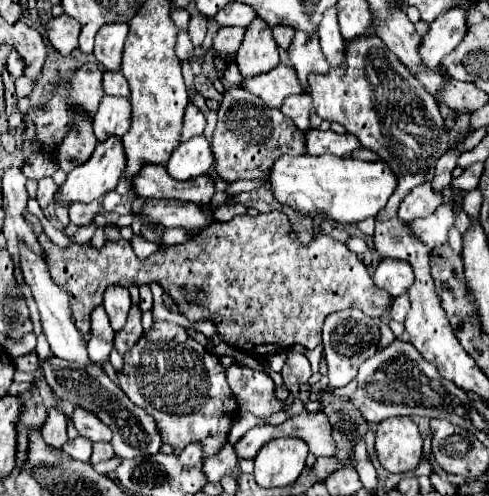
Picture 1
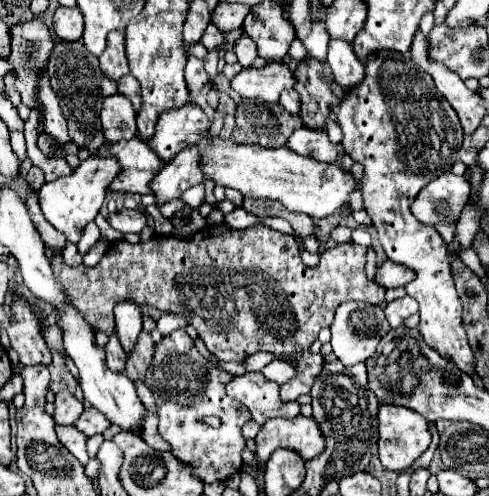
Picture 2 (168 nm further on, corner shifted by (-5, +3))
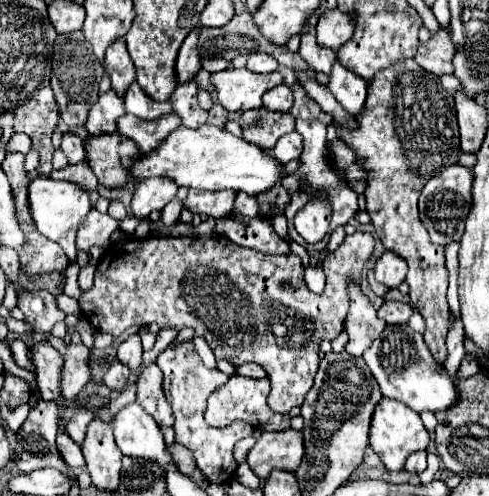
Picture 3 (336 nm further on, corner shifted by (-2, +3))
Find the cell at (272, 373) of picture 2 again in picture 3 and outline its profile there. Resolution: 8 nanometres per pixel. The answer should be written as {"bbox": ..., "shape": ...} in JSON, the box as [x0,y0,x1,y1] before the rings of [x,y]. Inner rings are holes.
{"bbox":[235,363,265,379],"shape":[[[245,363],[245,365],[239,365],[235,369],[237,369],[237,375],[243,375],[243,377],[253,377],[253,379],[263,379],[265,377],[263,367],[259,367],[257,363]]]}

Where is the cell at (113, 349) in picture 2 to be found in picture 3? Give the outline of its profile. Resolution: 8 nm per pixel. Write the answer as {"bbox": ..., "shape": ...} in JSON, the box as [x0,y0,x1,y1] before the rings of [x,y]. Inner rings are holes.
{"bbox":[103,359,129,389],"shape":[[[113,359],[109,363],[109,371],[105,373],[103,377],[103,383],[109,387],[109,389],[123,389],[125,383],[127,383],[127,377],[129,377],[129,367],[123,365],[119,359]]]}

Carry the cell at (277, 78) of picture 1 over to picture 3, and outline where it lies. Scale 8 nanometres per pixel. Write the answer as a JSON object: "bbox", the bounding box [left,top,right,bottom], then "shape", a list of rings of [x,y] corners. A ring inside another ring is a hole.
{"bbox":[213,69,283,111],"shape":[[[225,69],[213,73],[213,85],[217,87],[219,103],[227,111],[245,111],[261,107],[261,97],[283,83],[283,75],[273,73],[253,73],[249,69]]]}

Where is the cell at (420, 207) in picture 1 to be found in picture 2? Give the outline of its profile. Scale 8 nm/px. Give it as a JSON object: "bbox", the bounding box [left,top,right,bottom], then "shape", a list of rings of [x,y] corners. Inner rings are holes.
{"bbox":[412,162,470,227],"shape":[[[456,162],[450,169],[452,173],[440,175],[418,193],[412,203],[412,213],[420,223],[430,227],[440,221],[448,221],[452,225],[458,223],[458,217],[470,197],[470,183],[464,177],[458,177],[465,170],[464,163]]]}

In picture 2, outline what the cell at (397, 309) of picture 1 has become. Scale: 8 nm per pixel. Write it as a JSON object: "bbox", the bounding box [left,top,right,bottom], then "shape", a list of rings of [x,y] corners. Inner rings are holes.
{"bbox":[384,295,418,327],"shape":[[[406,295],[402,299],[396,299],[396,301],[388,303],[386,309],[384,309],[384,313],[388,317],[388,323],[392,327],[396,327],[396,325],[402,325],[410,315],[418,313],[418,303],[412,297]]]}

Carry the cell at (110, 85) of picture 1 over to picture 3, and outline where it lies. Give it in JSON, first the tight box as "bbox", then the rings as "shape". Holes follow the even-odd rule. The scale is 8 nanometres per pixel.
{"bbox":[123,81,173,119],"shape":[[[135,81],[125,91],[123,99],[125,99],[127,113],[131,113],[139,119],[155,119],[155,117],[161,117],[161,115],[173,111],[173,107],[169,103],[157,105],[157,101],[149,101],[149,97],[145,97],[145,91]]]}

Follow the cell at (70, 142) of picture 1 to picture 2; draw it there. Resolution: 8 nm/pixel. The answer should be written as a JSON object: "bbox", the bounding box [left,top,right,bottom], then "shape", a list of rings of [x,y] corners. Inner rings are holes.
{"bbox":[48,41,106,153],"shape":[[[60,41],[56,43],[50,63],[48,63],[48,77],[50,85],[60,99],[60,109],[64,117],[68,119],[68,131],[72,141],[80,149],[88,149],[90,153],[96,153],[106,139],[100,129],[100,109],[102,109],[102,93],[100,93],[100,81],[102,81],[102,71],[98,65],[98,57],[88,53],[82,41]]]}

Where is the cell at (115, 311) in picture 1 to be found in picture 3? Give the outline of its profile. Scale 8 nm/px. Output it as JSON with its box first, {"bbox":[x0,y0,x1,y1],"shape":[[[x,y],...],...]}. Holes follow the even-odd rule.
{"bbox":[117,335,143,369],"shape":[[[139,335],[127,337],[117,347],[117,359],[121,363],[129,365],[129,369],[139,369],[141,367],[141,355],[143,355],[143,347],[141,347],[141,337]]]}

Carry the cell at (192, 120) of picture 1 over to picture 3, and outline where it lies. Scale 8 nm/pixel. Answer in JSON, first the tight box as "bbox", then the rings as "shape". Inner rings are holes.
{"bbox":[117,113,181,153],"shape":[[[167,113],[153,121],[143,121],[133,115],[125,115],[121,117],[121,121],[117,121],[121,135],[135,141],[143,153],[155,151],[161,145],[161,141],[165,141],[165,137],[173,133],[179,125],[181,125],[181,117],[175,113]]]}

